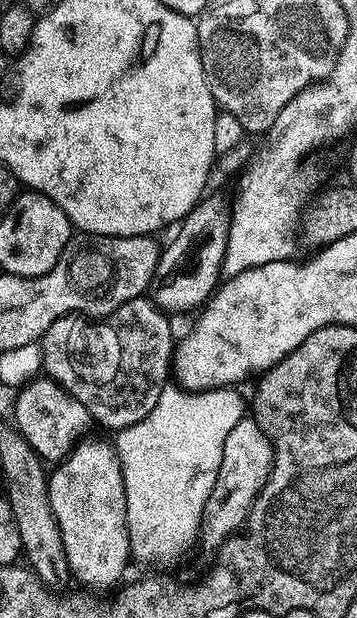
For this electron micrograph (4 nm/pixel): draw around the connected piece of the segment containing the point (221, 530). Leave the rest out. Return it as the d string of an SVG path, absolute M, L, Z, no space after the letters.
M241 417L235 428L227 432L227 440L223 440L223 460L219 464L219 476L215 476L211 496L207 496L207 504L201 517L200 544L205 545L210 552L216 551L248 523L249 510L264 488L272 467L272 443L252 417Z

